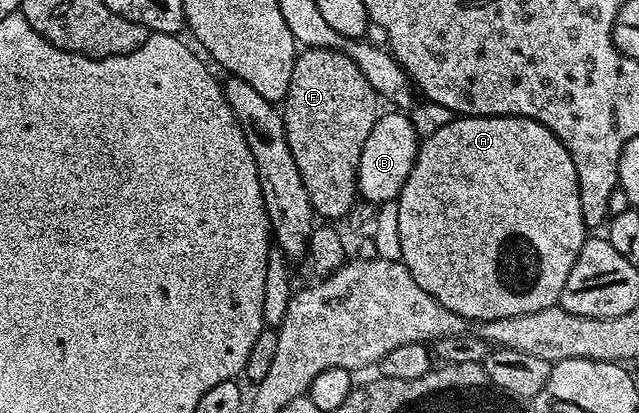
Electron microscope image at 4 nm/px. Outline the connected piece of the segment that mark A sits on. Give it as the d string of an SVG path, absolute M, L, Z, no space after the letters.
M454 117L449 123L442 125L438 133L419 144L414 169L410 169L410 177L406 177L406 185L402 185L400 197L395 202L398 205L398 237L402 237L400 259L410 269L414 281L418 281L418 285L422 285L422 289L430 293L430 297L434 297L443 307L460 315L465 321L485 323L557 306L562 289L566 285L566 277L570 277L570 269L574 269L574 261L586 238L586 228L582 221L580 182L574 169L574 161L570 153L566 153L566 145L562 145L562 141L558 141L558 137L554 137L554 133L544 123L526 117Z

